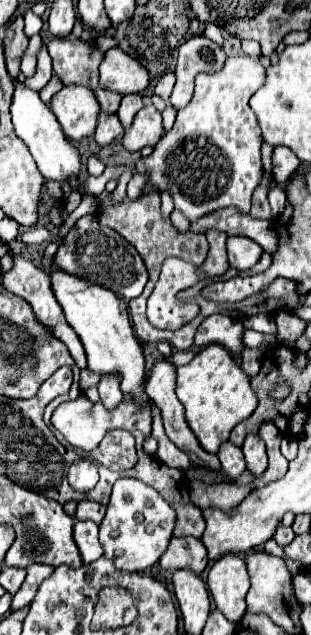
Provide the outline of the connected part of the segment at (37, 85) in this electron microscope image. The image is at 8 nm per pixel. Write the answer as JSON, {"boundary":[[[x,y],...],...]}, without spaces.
{"boundary":[[[43,44],[43,48],[39,50],[39,56],[37,56],[37,70],[33,76],[27,76],[23,80],[23,84],[27,88],[33,88],[33,90],[41,90],[53,76],[53,70],[51,70],[51,57],[47,52],[47,46]]]}

